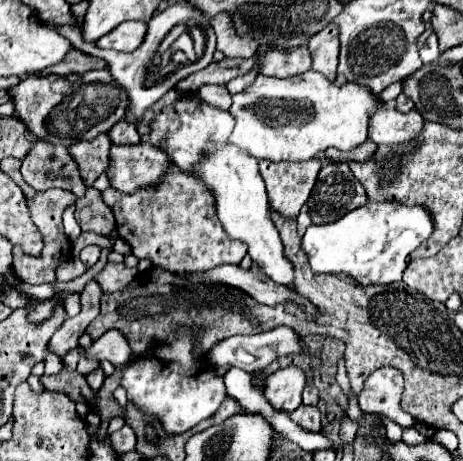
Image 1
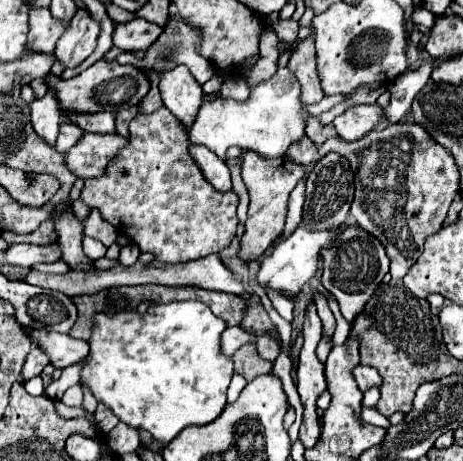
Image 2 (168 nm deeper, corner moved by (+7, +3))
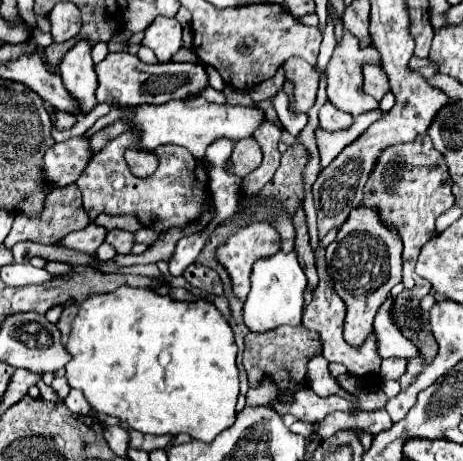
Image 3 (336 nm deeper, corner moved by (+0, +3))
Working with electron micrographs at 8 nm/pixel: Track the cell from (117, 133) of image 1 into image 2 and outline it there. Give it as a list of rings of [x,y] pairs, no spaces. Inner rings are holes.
[[[95,112],[95,114],[67,114],[71,122],[75,122],[85,132],[95,134],[115,134],[115,116],[111,112]]]

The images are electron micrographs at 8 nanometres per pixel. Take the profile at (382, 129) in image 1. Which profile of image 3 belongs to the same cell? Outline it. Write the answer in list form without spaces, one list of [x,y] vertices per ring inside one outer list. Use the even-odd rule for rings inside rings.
[[[326,102],[322,108],[320,108],[320,128],[324,130],[342,130],[342,128],[348,128],[352,124],[352,116],[348,116],[346,112],[340,112],[338,108],[334,108],[330,102]]]

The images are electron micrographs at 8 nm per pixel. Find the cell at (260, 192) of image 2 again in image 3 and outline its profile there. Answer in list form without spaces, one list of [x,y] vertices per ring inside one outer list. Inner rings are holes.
[[[254,222],[232,234],[216,248],[216,260],[226,268],[232,280],[232,292],[238,300],[246,300],[250,288],[252,264],[280,250],[278,232],[266,222]]]

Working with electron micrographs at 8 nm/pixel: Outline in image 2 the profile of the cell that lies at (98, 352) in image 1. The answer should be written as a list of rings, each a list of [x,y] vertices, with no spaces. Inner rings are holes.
[[[29,328],[29,336],[35,344],[39,344],[51,358],[51,364],[55,368],[67,368],[75,362],[85,360],[89,354],[89,342],[71,338],[69,334],[49,332],[47,328]]]

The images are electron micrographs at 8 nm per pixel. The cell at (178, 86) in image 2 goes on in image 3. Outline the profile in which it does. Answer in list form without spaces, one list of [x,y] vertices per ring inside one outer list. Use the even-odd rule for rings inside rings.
[[[156,18],[142,40],[144,46],[152,48],[158,56],[158,62],[170,62],[174,52],[180,50],[182,26],[176,18]]]

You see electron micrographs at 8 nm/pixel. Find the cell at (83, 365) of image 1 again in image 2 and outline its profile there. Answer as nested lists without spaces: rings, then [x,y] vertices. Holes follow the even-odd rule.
[[[81,384],[82,390],[83,390],[83,403],[82,403],[82,408],[90,414],[94,414],[95,410],[98,405],[98,401],[95,399],[94,395],[90,391],[88,387],[85,385]]]

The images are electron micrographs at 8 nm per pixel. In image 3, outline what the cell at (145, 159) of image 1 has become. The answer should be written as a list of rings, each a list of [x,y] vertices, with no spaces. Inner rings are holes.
[[[82,136],[56,142],[48,152],[44,152],[42,178],[50,188],[64,188],[80,178],[90,160],[92,152],[88,148],[88,140]]]

